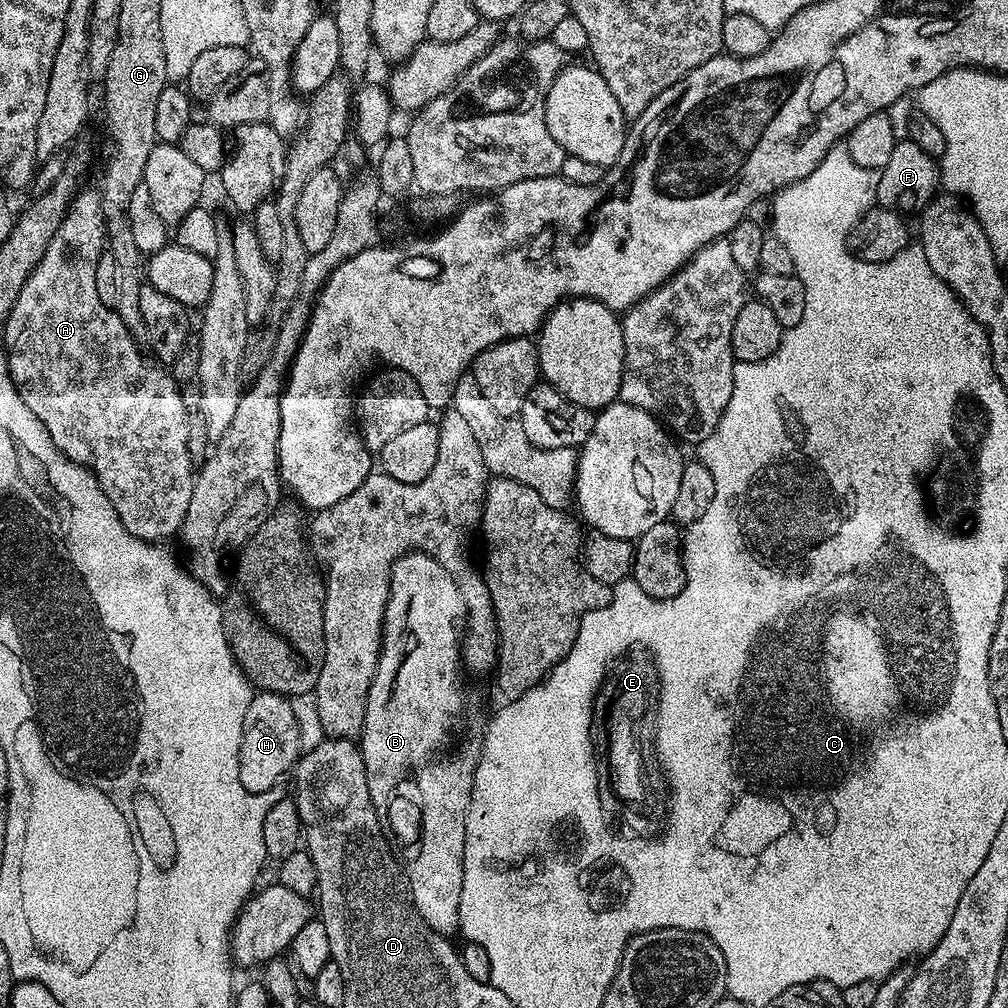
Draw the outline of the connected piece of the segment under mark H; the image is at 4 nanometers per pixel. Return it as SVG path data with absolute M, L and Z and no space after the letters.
M257 691L253 695L246 710L244 729L241 734L241 753L243 755L243 781L251 789L268 788L272 780L280 775L280 772L291 773L296 767L296 761L302 755L298 722L295 720L294 710L291 709L291 699L279 696L276 692Z

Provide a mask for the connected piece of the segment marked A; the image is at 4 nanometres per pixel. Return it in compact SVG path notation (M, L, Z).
M92 190L92 192L77 191L76 197L72 199L72 205L68 207L68 212L62 218L62 222L50 242L50 246L46 246L44 257L26 278L26 282L10 310L7 322L2 326L2 332L4 332L2 348L8 354L8 369L22 402L26 402L26 406L30 406L34 418L38 418L38 422L42 422L42 426L46 426L54 446L58 446L58 450L66 458L70 458L76 464L81 464L83 468L89 468L96 475L96 481L100 483L100 488L106 494L106 498L110 498L122 526L126 526L132 535L136 535L142 540L160 542L164 540L163 536L175 537L179 533L182 522L186 518L186 510L190 510L194 461L188 449L188 411L182 402L182 394L178 390L178 386L172 381L171 371L156 362L147 364L144 361L145 353L142 348L142 353L140 353L140 348L136 345L139 344L137 337L132 336L130 330L126 330L126 326L116 310L107 308L102 302L102 298L98 298L96 267L100 261L100 255L105 250L106 229L104 227L104 211L100 205L100 193L96 190Z

